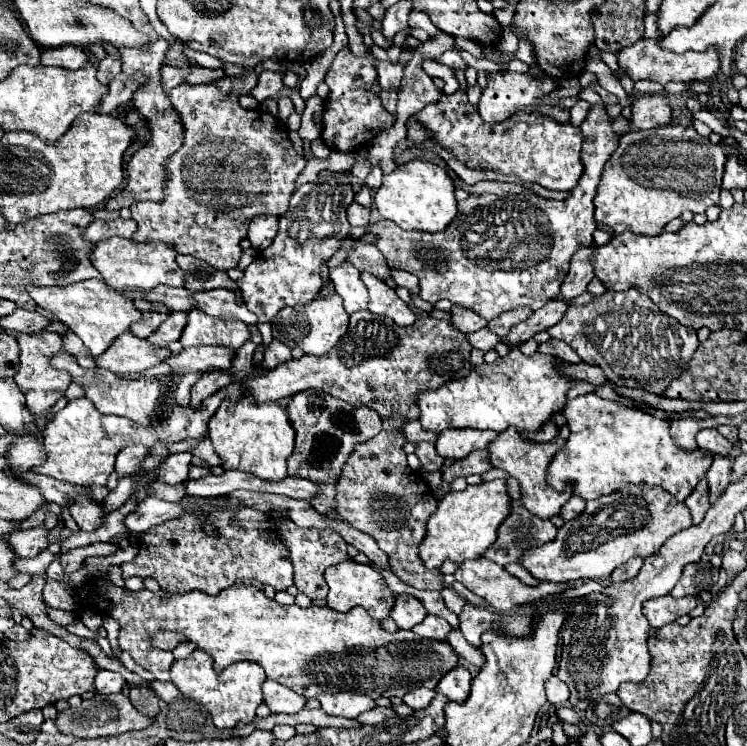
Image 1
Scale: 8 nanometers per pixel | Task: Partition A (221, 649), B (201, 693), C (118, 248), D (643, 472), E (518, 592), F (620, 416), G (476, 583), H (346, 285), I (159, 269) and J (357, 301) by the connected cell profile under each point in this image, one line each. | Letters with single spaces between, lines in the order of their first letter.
A
B
C I
D F
E G
H J

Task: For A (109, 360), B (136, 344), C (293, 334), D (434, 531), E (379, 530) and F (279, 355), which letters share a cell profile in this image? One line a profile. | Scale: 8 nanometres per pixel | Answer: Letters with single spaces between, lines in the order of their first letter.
A B
C
D
E
F

